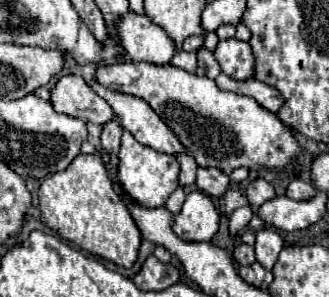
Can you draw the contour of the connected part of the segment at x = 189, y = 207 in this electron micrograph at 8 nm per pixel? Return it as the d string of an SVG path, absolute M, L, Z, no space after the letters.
M190 191L182 205L182 211L174 215L172 231L184 241L208 243L218 231L220 215L208 195L202 191Z

